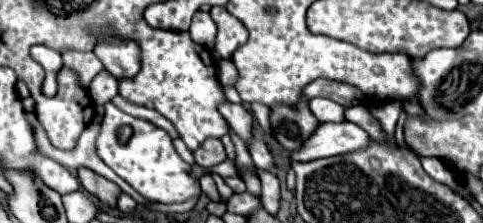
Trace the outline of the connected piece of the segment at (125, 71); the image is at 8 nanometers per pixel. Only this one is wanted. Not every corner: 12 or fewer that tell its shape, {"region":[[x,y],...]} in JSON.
{"region":[[101,41],[95,55],[115,79],[135,77],[139,49],[133,41]]}

